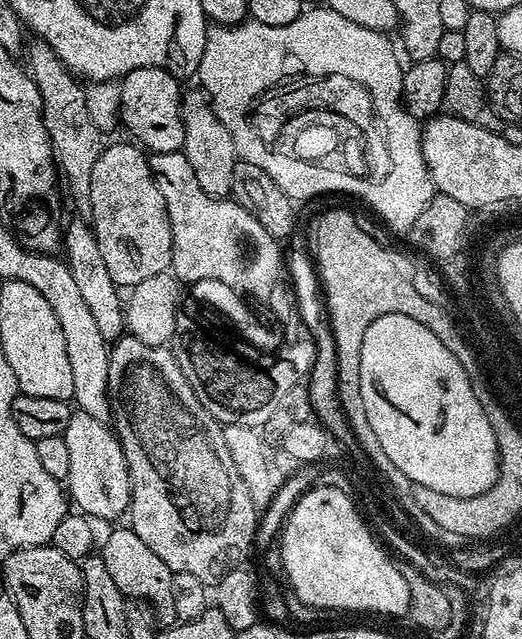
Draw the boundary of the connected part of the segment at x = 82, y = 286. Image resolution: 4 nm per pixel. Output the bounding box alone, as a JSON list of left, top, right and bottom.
[63,217,126,341]

